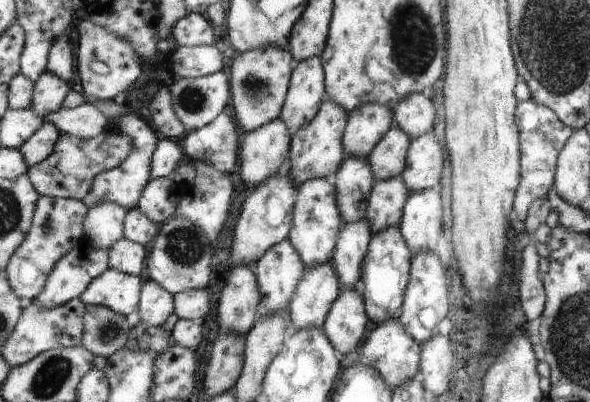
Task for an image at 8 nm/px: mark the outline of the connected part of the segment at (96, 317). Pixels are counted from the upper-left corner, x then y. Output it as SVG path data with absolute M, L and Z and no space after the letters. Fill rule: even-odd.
M88 305L87 308L83 345L109 360L126 345L130 330L127 318L103 305Z

